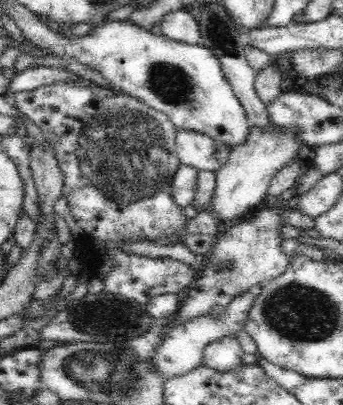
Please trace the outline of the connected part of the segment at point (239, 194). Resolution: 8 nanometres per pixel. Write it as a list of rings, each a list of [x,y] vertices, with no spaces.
[[[275,124],[266,127],[250,126],[246,139],[232,148],[226,164],[222,164],[222,169],[216,172],[216,191],[210,209],[230,221],[236,220],[238,215],[246,215],[248,209],[258,207],[267,197],[267,190],[274,175],[284,169],[286,164],[297,161],[303,145],[303,139],[293,129]]]

